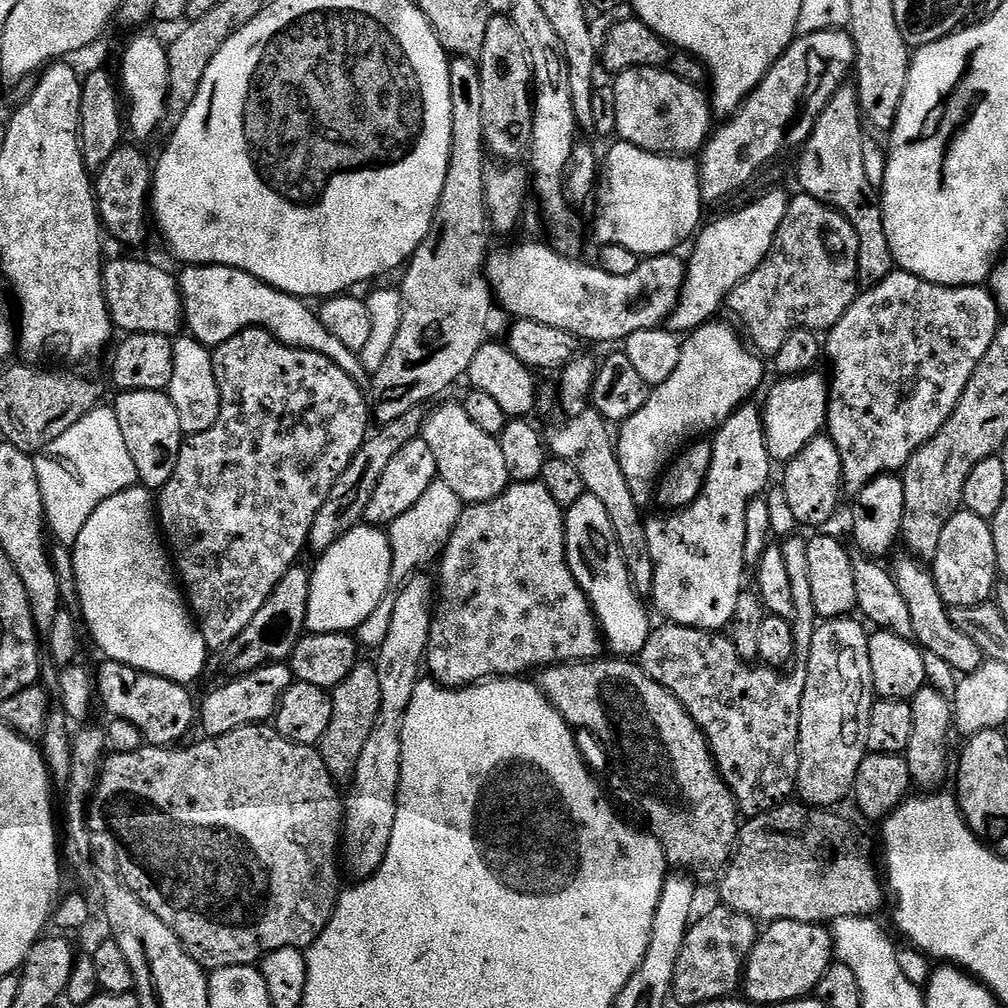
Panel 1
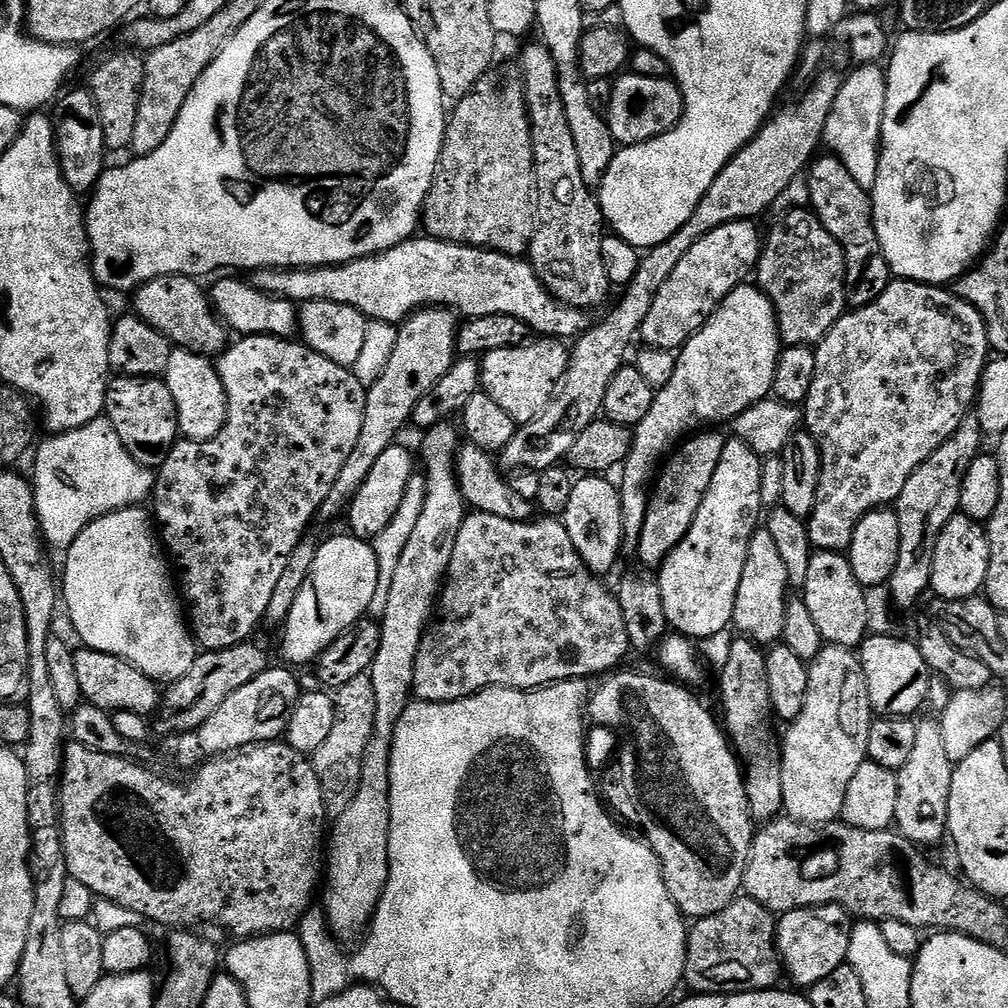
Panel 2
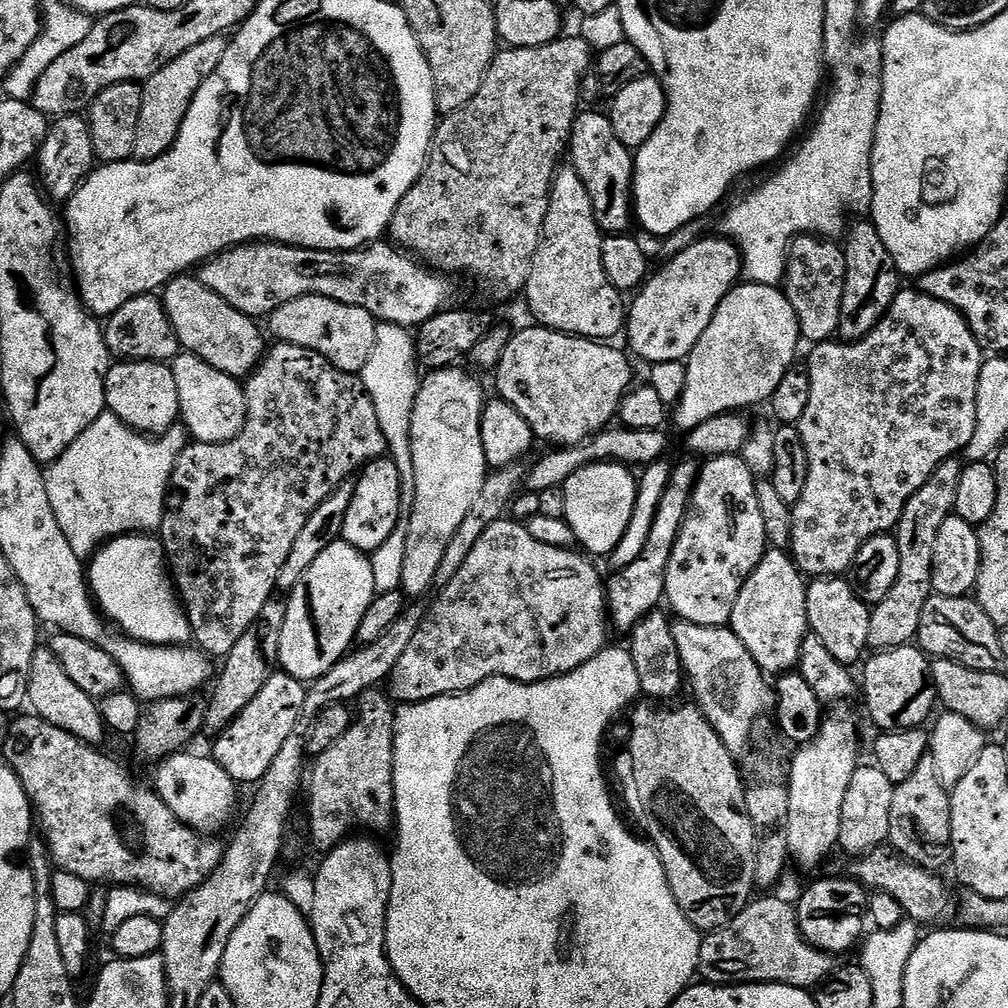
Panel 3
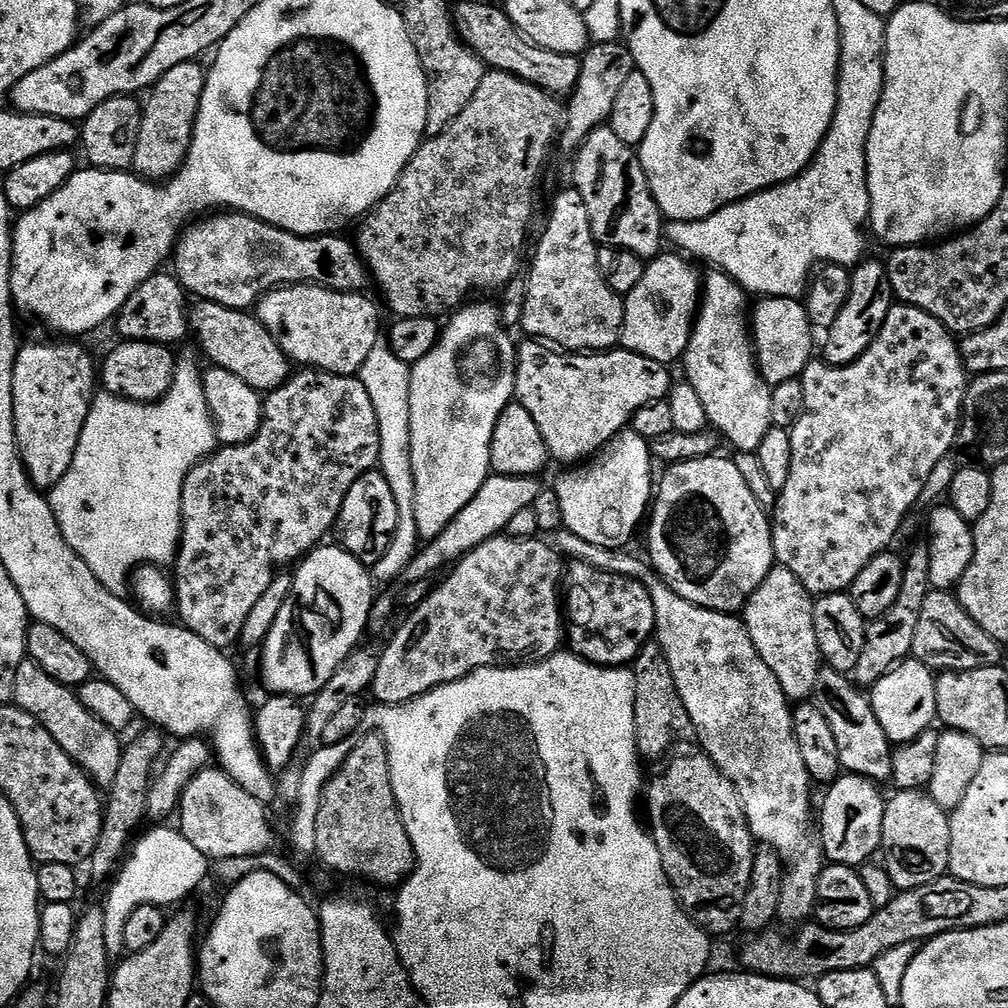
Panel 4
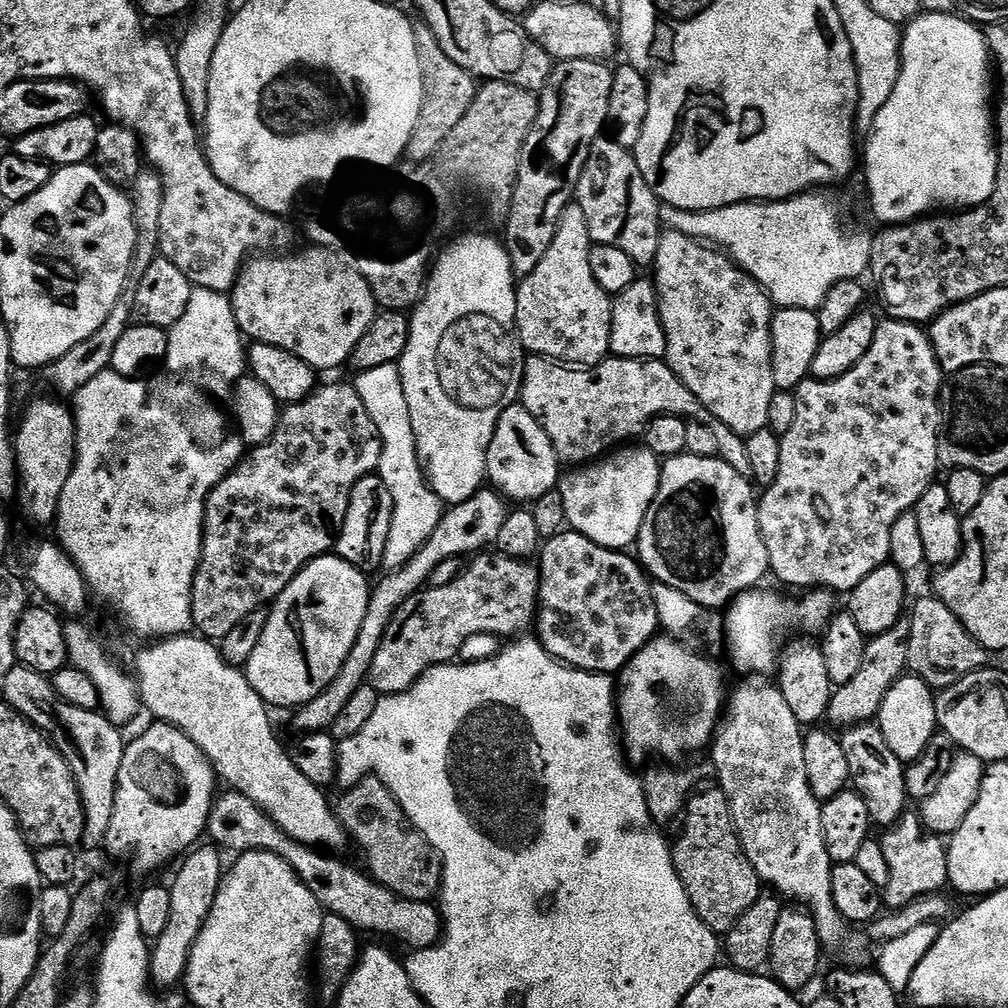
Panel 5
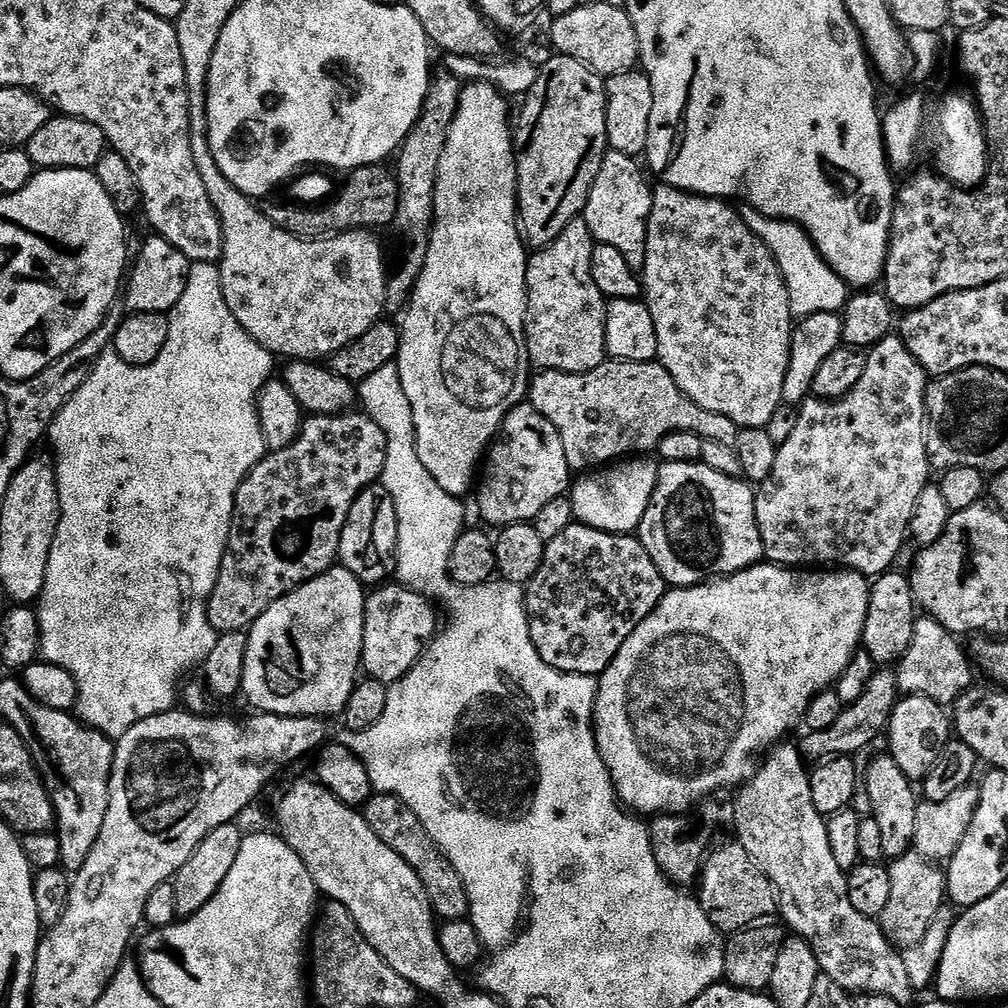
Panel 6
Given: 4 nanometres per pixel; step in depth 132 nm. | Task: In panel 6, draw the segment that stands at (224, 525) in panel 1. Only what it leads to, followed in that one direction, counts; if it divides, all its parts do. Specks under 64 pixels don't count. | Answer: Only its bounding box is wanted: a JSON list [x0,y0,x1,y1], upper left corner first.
[208,410,386,633]

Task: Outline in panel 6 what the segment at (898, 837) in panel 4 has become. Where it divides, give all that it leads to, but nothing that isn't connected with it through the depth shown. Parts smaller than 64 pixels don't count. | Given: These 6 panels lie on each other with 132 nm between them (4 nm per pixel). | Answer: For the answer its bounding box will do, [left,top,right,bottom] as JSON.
[878,850,948,950]

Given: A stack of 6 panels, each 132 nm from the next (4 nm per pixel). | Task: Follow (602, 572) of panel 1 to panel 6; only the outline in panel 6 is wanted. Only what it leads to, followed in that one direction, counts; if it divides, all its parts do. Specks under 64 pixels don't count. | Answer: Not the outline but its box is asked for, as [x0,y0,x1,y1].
[570,458,658,534]

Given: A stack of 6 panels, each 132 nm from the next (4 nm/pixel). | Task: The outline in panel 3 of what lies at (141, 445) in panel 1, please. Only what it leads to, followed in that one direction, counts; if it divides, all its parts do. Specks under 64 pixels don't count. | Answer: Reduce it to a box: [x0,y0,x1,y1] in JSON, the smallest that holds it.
[104,360,180,438]

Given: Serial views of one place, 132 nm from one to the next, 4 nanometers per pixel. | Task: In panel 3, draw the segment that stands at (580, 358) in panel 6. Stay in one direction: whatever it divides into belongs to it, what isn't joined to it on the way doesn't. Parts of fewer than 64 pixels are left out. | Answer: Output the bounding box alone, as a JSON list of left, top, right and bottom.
[522,167,626,342]

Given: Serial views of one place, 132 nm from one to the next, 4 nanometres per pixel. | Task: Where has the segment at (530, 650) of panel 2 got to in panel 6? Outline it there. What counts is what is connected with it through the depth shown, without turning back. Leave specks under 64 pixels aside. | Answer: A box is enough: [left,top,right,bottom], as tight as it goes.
[360,582,438,686]

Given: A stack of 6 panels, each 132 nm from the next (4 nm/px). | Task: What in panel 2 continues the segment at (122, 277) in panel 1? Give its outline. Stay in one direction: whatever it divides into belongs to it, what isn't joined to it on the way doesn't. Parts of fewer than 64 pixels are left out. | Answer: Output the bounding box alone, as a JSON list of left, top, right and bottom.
[135,276,230,357]

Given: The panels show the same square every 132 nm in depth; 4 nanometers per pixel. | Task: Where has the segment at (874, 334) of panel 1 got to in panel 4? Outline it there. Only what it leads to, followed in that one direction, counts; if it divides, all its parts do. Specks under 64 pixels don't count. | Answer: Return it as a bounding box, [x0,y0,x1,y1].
[770,303,970,597]

